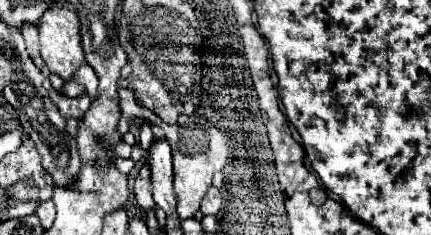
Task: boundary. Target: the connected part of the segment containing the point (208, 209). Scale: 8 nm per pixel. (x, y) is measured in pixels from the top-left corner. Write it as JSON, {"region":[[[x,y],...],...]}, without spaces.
{"region":[[[209,187],[207,195],[201,201],[201,213],[203,215],[217,215],[219,209],[221,209],[221,193],[217,187]]]}

